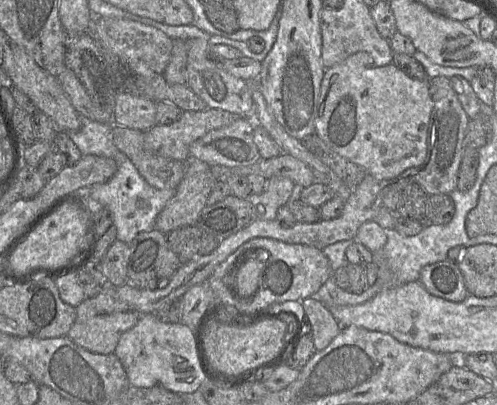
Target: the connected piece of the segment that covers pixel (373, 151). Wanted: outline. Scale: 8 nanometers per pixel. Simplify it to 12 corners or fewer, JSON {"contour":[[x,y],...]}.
{"contour":[[357,52],[325,69],[315,133],[377,179],[425,162],[428,81]]}

